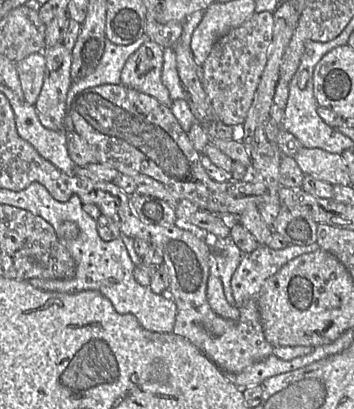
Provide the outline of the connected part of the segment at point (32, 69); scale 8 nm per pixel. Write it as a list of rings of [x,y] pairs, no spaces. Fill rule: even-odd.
[[[41,53],[31,54],[18,61],[16,70],[26,103],[35,105],[43,86],[46,59]]]

